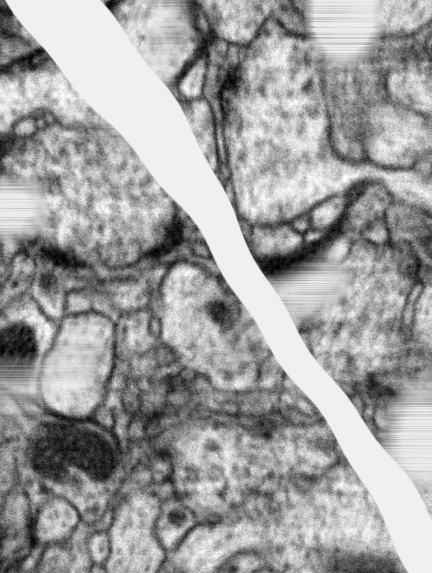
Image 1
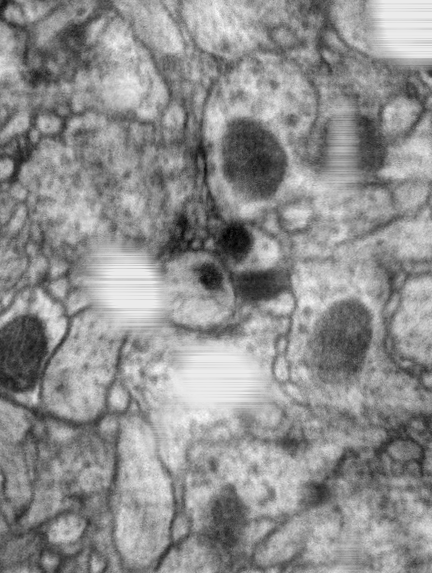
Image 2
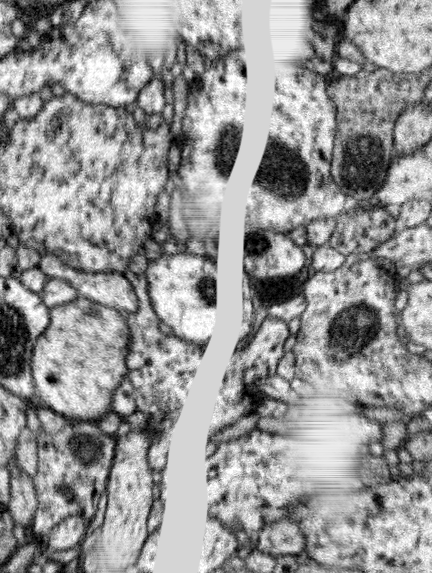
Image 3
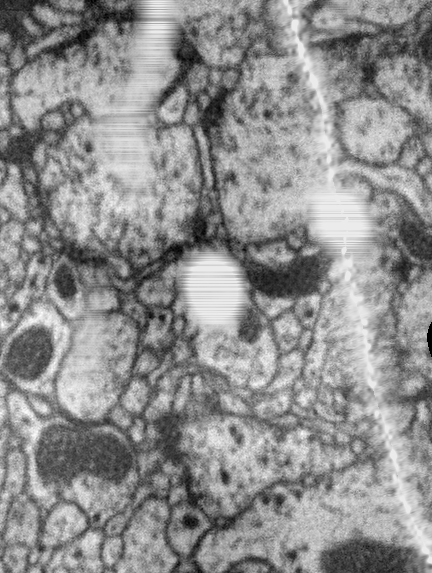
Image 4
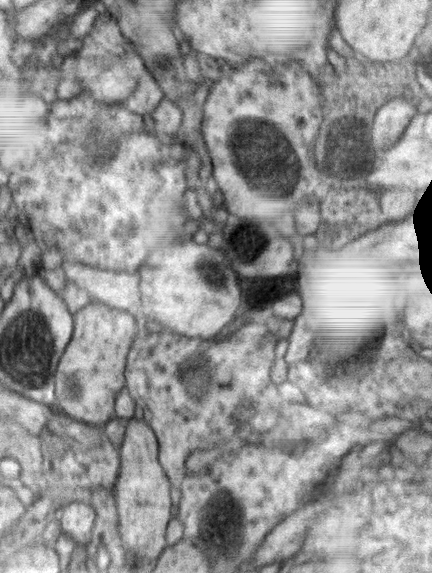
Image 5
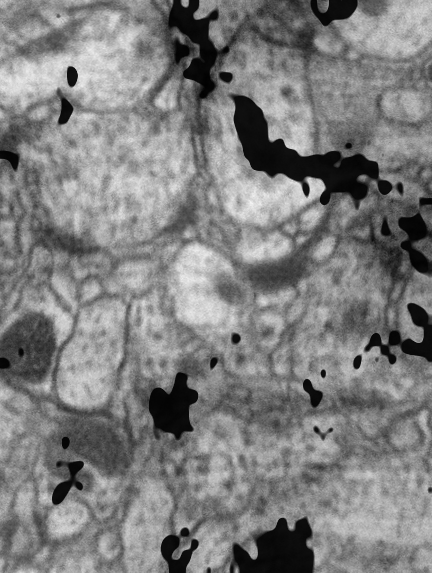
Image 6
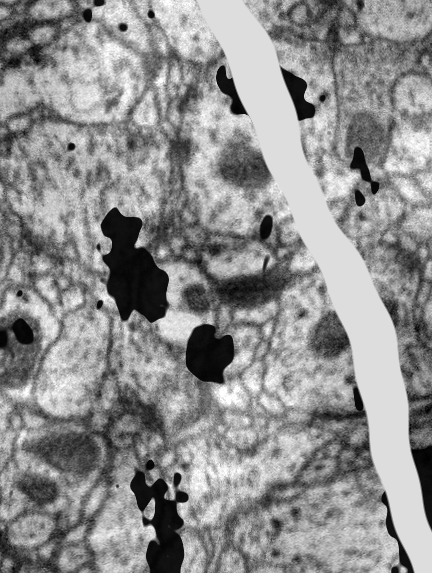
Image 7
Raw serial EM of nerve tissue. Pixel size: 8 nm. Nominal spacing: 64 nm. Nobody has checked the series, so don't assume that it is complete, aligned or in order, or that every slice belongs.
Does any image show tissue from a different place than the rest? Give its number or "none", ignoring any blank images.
none

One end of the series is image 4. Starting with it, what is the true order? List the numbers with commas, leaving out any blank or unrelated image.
4, 1, 6, 7, 3, 2, 5

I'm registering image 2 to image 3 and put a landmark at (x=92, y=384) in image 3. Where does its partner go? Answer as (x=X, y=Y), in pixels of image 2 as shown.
(x=92, y=383)

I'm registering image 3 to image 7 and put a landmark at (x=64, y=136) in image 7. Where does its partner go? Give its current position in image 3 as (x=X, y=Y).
(x=71, y=119)

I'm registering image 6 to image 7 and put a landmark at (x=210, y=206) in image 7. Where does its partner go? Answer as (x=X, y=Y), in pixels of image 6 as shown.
(x=233, y=194)

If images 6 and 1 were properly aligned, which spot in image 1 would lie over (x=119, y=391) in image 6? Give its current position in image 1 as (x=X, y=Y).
(x=106, y=402)

